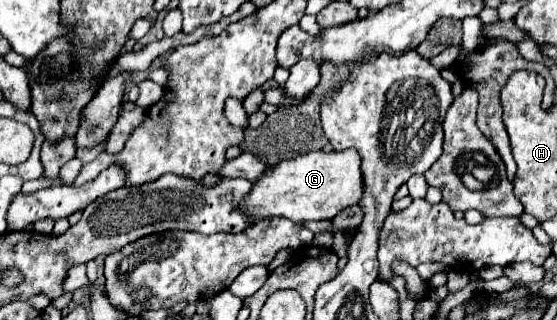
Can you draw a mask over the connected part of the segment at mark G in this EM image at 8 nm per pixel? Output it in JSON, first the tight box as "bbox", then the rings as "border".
{"bbox":[239,151,361,223],"border":[[[313,151],[295,159],[285,159],[269,167],[245,195],[239,205],[241,213],[249,215],[249,221],[269,217],[287,217],[295,223],[333,219],[341,209],[361,199],[361,157],[357,151]]]}

